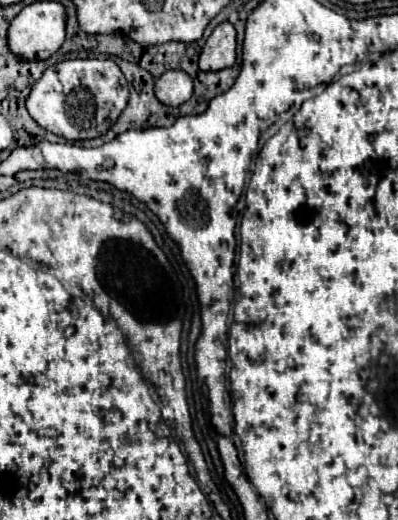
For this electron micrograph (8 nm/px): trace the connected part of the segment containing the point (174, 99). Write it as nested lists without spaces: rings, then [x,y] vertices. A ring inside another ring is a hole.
[[[167,70],[155,80],[155,96],[165,106],[181,106],[193,94],[191,78],[181,70]]]

